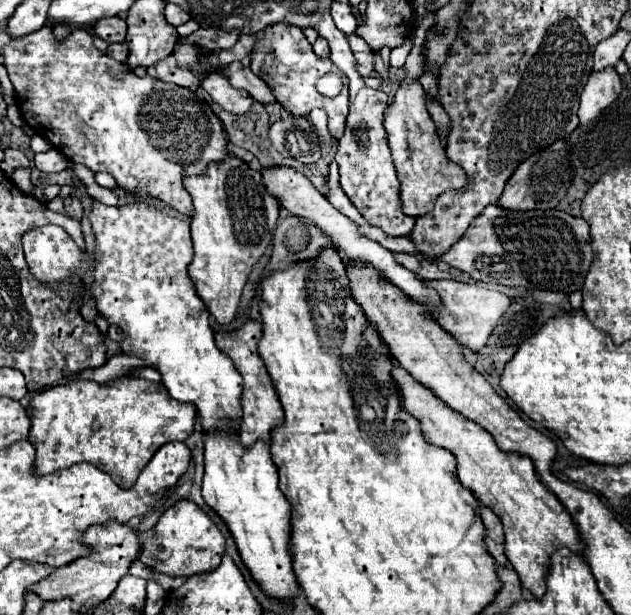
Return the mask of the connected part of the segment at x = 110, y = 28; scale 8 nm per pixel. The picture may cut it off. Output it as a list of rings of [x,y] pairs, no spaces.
[[[118,16],[112,18],[102,18],[94,26],[94,34],[100,36],[104,42],[124,42],[126,40],[126,22],[120,20]]]

